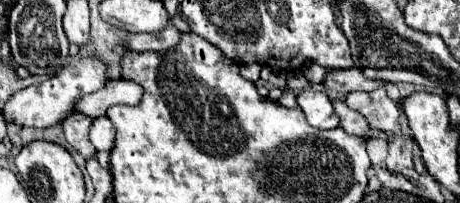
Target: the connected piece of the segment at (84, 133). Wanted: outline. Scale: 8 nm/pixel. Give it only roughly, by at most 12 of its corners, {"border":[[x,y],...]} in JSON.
{"border":[[79,112],[63,122],[67,142],[83,156],[95,156],[89,142],[93,120]]}

